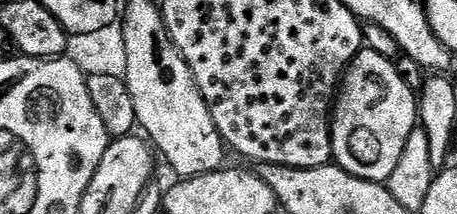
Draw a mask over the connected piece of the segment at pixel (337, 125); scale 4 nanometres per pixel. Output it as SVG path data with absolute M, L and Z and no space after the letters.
M359 50L336 91L330 124L333 161L352 176L385 184L418 125L418 99L401 79L395 63L380 52Z

